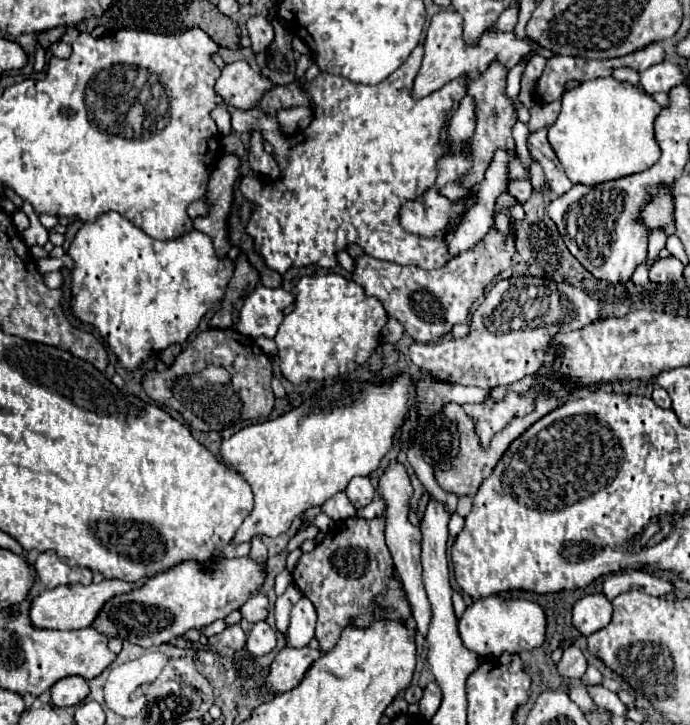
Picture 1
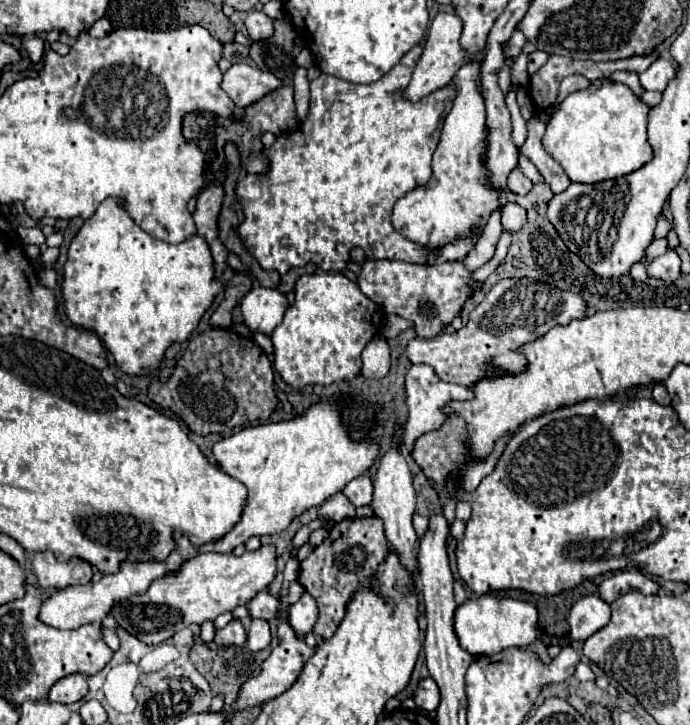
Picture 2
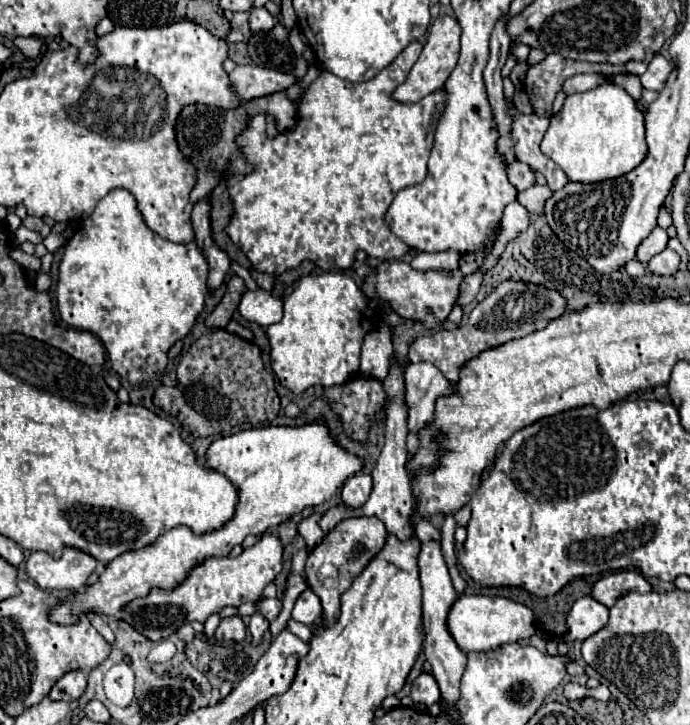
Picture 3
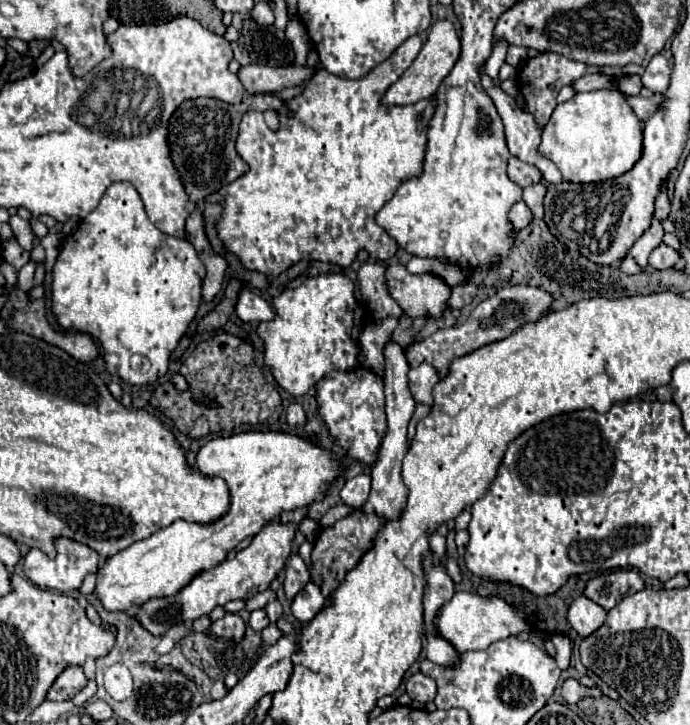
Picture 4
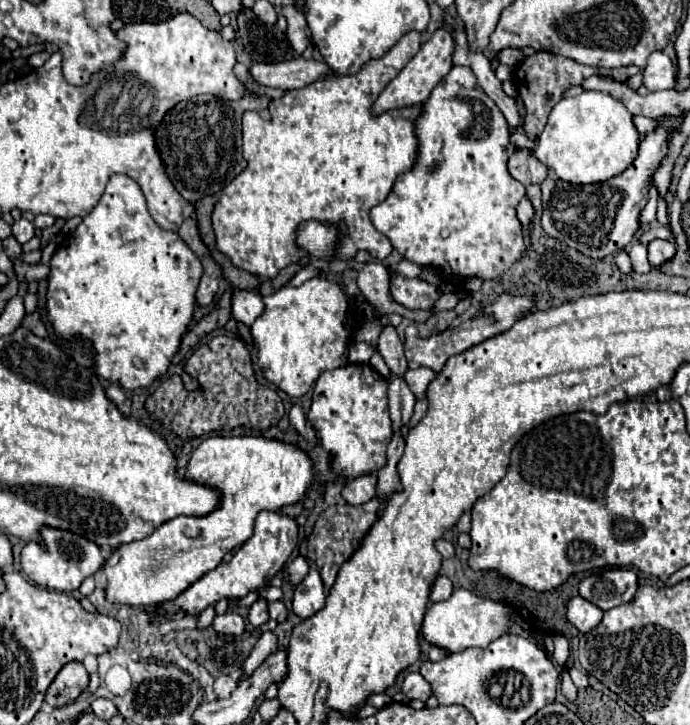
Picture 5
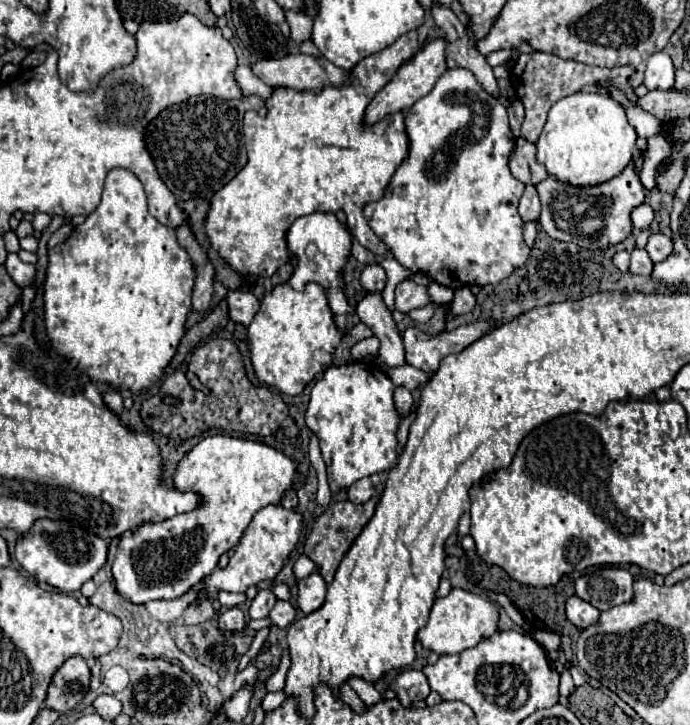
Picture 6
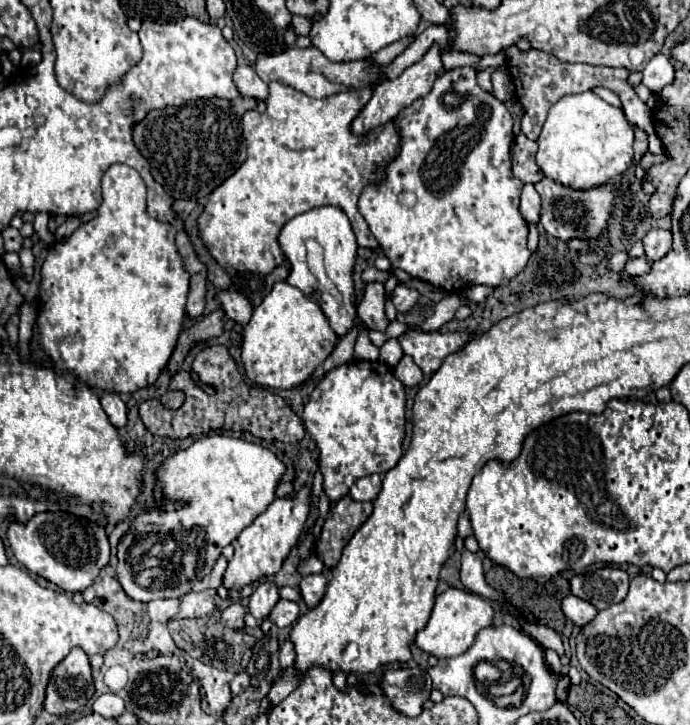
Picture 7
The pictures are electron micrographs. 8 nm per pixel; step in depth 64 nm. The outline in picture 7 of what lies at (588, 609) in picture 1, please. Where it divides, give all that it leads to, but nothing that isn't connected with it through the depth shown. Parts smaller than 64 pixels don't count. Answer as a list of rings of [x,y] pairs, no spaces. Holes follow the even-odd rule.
[[[566,596],[562,600],[562,612],[566,614],[568,620],[572,620],[578,626],[588,624],[598,614],[598,610],[590,602],[586,602],[582,598],[576,598],[576,596]]]

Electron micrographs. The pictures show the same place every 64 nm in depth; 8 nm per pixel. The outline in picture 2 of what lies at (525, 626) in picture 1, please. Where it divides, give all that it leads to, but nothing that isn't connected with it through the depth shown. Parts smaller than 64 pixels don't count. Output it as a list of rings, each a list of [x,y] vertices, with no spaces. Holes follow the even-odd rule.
[[[492,594],[468,598],[454,612],[454,632],[460,646],[470,654],[496,654],[510,646],[528,646],[538,636],[538,612],[532,604],[512,598],[496,598]]]

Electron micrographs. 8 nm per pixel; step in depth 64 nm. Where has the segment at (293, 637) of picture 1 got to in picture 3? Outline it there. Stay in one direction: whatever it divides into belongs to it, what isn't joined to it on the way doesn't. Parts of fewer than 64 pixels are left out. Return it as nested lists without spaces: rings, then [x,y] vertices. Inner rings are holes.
[[[306,588],[306,590],[298,596],[298,600],[296,600],[296,604],[294,604],[292,618],[298,620],[298,622],[302,622],[302,624],[306,624],[306,626],[312,626],[312,624],[320,618],[320,614],[322,614],[320,598],[318,598],[310,588]]]

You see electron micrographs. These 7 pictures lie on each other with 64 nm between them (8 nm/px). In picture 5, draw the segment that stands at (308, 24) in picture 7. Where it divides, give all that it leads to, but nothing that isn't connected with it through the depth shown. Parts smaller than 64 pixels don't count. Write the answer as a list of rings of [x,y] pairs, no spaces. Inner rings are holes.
[[[284,6],[280,10],[280,14],[288,20],[288,40],[292,44],[292,48],[302,54],[304,48],[310,44],[310,30],[308,30],[308,22],[306,16],[302,12],[298,12],[294,6]]]

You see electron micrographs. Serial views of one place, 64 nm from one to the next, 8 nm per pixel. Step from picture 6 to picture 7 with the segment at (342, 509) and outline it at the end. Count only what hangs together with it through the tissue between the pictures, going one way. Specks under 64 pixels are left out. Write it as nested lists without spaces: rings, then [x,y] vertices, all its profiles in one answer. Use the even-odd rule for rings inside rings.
[[[350,496],[342,498],[336,506],[330,508],[318,540],[320,558],[328,568],[334,568],[338,564],[342,548],[348,544],[348,540],[366,522],[370,514],[372,502],[356,502]]]

